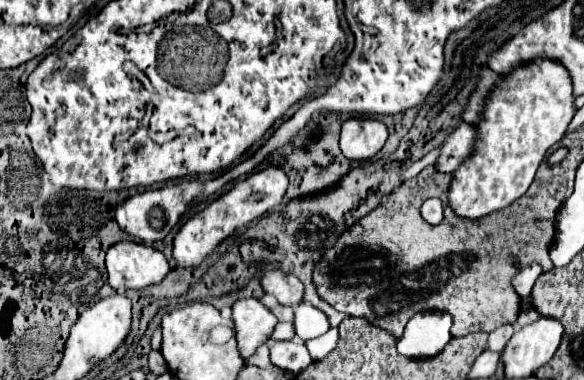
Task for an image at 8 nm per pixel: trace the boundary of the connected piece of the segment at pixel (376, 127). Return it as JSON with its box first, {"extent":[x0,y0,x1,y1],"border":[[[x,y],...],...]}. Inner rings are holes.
{"extent":[341,118,387,160],"border":[[[349,118],[341,126],[341,152],[351,160],[375,156],[387,140],[387,126],[373,118]]]}

